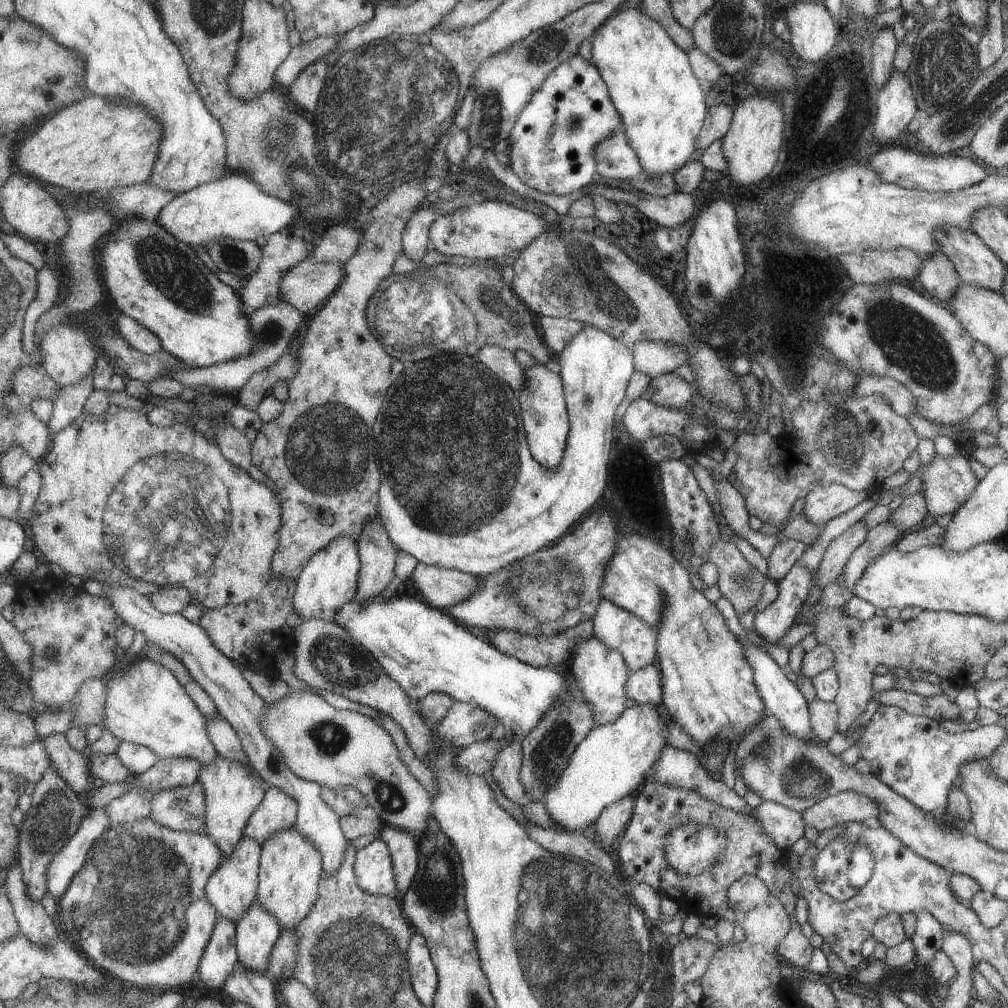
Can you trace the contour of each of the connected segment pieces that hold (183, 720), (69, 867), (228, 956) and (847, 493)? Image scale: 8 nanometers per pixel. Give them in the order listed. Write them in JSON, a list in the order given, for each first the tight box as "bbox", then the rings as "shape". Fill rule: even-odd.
[{"bbox":[104,654,218,765],"shape":[[[139,654],[132,665],[119,670],[117,665],[115,672],[105,676],[106,682],[106,711],[104,714],[104,726],[114,733],[122,741],[129,741],[138,745],[151,748],[160,759],[171,757],[195,757],[203,765],[211,764],[218,756],[218,750],[209,738],[207,730],[207,717],[202,709],[191,698],[190,693],[183,686],[174,672],[165,665],[159,664],[153,659]]]},{"bbox":[47,807,112,901],"shape":[[[106,807],[91,808],[73,838],[51,861],[47,884],[48,892],[56,901],[65,894],[73,876],[83,868],[97,839],[111,826],[112,820]]]},{"bbox":[197,915,238,988],"shape":[[[218,915],[218,923],[200,962],[197,980],[209,988],[223,988],[238,963],[236,922]]]},{"bbox":[802,485,866,525],"shape":[[[814,485],[804,496],[802,512],[807,522],[814,525],[825,524],[861,503],[866,492],[852,491],[841,485]]]}]

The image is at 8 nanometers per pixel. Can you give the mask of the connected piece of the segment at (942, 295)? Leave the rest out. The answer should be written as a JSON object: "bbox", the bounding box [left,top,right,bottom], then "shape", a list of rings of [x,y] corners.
{"bbox":[915,251,961,302],"shape":[[[935,251],[922,258],[915,279],[935,300],[947,302],[961,284],[953,263],[941,252]]]}

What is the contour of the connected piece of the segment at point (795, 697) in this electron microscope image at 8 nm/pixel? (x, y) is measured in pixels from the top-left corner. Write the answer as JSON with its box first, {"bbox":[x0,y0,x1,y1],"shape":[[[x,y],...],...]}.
{"bbox":[742,645,815,741],"shape":[[[742,645],[742,648],[747,662],[753,668],[754,685],[758,689],[758,695],[762,697],[763,704],[771,712],[771,715],[779,720],[782,732],[793,733],[798,739],[815,741],[813,737],[809,736],[810,716],[807,716],[808,702],[805,702],[805,698],[799,694],[799,690],[795,690],[795,686],[783,676],[781,667],[777,666],[761,647]]]}

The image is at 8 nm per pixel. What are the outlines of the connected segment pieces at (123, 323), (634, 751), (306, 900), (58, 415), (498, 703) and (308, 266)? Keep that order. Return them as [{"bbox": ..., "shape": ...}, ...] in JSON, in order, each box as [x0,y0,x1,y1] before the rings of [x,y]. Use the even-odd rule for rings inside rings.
[{"bbox":[115,313,163,354],"shape":[[[122,313],[115,322],[117,330],[134,349],[147,354],[155,354],[163,349],[162,340],[152,330]]]},{"bbox":[542,704,669,832],"shape":[[[659,704],[626,708],[613,722],[597,725],[578,744],[566,768],[542,798],[553,828],[581,832],[593,823],[603,808],[633,794],[645,782],[646,772],[659,756],[664,739],[664,722],[669,714]]]},{"bbox":[258,826,324,930],"shape":[[[296,826],[277,831],[262,844],[258,901],[278,918],[282,930],[295,930],[317,902],[324,873],[322,852],[309,836]]]},{"bbox":[49,370,95,435],"shape":[[[94,370],[86,379],[72,385],[64,386],[54,402],[54,411],[49,422],[53,435],[61,429],[67,428],[81,413],[88,396],[95,390]]]},{"bbox":[334,593,566,741],"shape":[[[397,593],[389,599],[384,599],[379,594],[364,601],[353,598],[340,608],[334,621],[346,628],[347,632],[373,655],[381,668],[399,684],[411,701],[416,702],[430,693],[443,693],[454,701],[466,702],[491,713],[496,720],[496,726],[489,736],[491,739],[519,741],[519,738],[538,724],[549,707],[562,703],[562,696],[566,693],[566,680],[559,674],[559,669],[533,668],[515,657],[507,656],[489,641],[485,642],[473,636],[445,610],[405,594]]]},{"bbox":[282,261,344,317],"shape":[[[301,261],[282,278],[282,297],[310,317],[314,308],[331,298],[343,282],[344,275],[344,264],[337,261]]]}]

